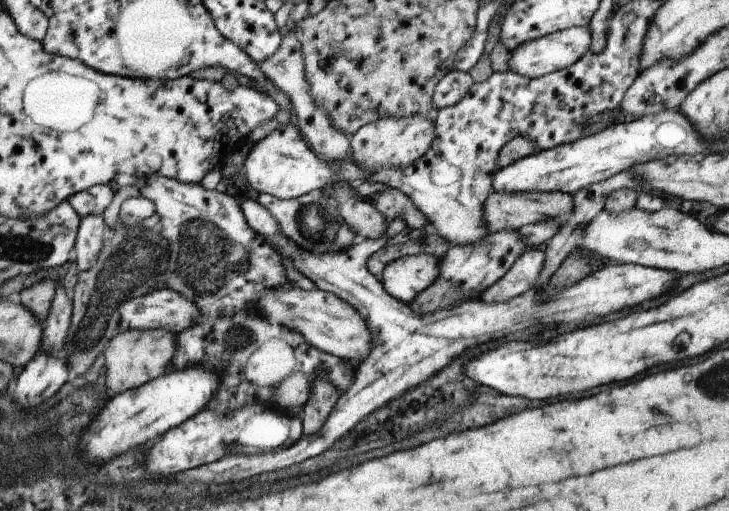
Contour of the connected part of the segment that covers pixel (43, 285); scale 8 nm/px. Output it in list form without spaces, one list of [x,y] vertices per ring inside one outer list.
[[[52,279],[36,282],[20,292],[18,301],[24,308],[30,308],[40,322],[45,323],[57,287],[58,283]]]

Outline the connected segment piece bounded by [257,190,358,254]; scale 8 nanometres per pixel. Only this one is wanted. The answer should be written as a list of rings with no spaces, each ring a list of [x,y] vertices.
[[[321,190],[292,199],[280,199],[268,193],[260,193],[257,202],[272,214],[272,218],[288,240],[312,254],[330,254],[340,250],[344,252],[358,238],[358,234],[350,229],[350,224],[338,214],[336,200],[325,198]]]

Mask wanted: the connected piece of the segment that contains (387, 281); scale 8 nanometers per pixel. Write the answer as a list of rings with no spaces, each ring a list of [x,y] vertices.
[[[416,254],[400,258],[388,264],[382,272],[381,284],[390,296],[410,304],[420,292],[424,292],[440,276],[442,257]]]

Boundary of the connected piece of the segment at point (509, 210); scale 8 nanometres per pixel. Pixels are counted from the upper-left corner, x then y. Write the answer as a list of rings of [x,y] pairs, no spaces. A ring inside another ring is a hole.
[[[496,193],[484,202],[484,220],[490,232],[517,230],[521,226],[541,223],[552,219],[557,221],[560,229],[570,220],[574,210],[573,196],[568,193]]]

